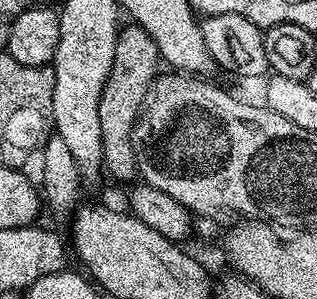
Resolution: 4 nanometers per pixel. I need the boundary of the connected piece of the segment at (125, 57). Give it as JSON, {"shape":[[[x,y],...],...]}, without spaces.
{"shape":[[[135,23],[126,25],[116,34],[114,63],[110,67],[110,75],[98,103],[98,123],[102,123],[103,168],[114,180],[132,183],[138,177],[138,156],[136,157],[136,149],[132,146],[132,124],[135,121],[137,124],[141,116],[161,72],[162,62],[160,51],[147,31]]]}

